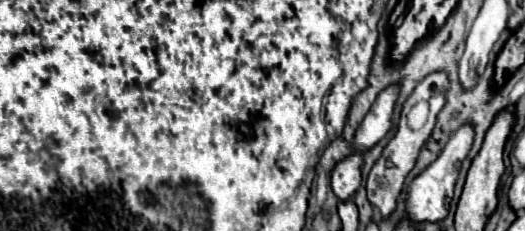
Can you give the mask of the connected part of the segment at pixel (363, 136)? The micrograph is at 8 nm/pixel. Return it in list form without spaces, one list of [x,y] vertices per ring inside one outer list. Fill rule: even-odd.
[[[389,86],[379,94],[377,102],[373,104],[371,112],[365,116],[363,124],[359,126],[359,130],[355,134],[353,146],[359,152],[365,152],[371,146],[375,146],[389,132],[395,100],[397,100],[397,86]]]

